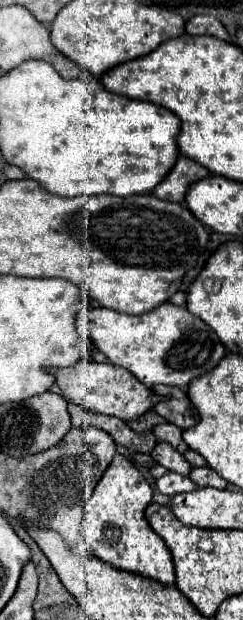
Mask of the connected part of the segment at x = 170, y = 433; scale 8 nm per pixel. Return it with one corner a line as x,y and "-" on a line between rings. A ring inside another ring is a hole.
161,423
161,425
155,425
155,427
153,427
153,435
155,435
159,441
165,441
165,443
169,443
173,449
177,449
179,453
185,453
189,447
183,443
181,433
183,433
183,429
179,429
177,425
171,425
171,423

